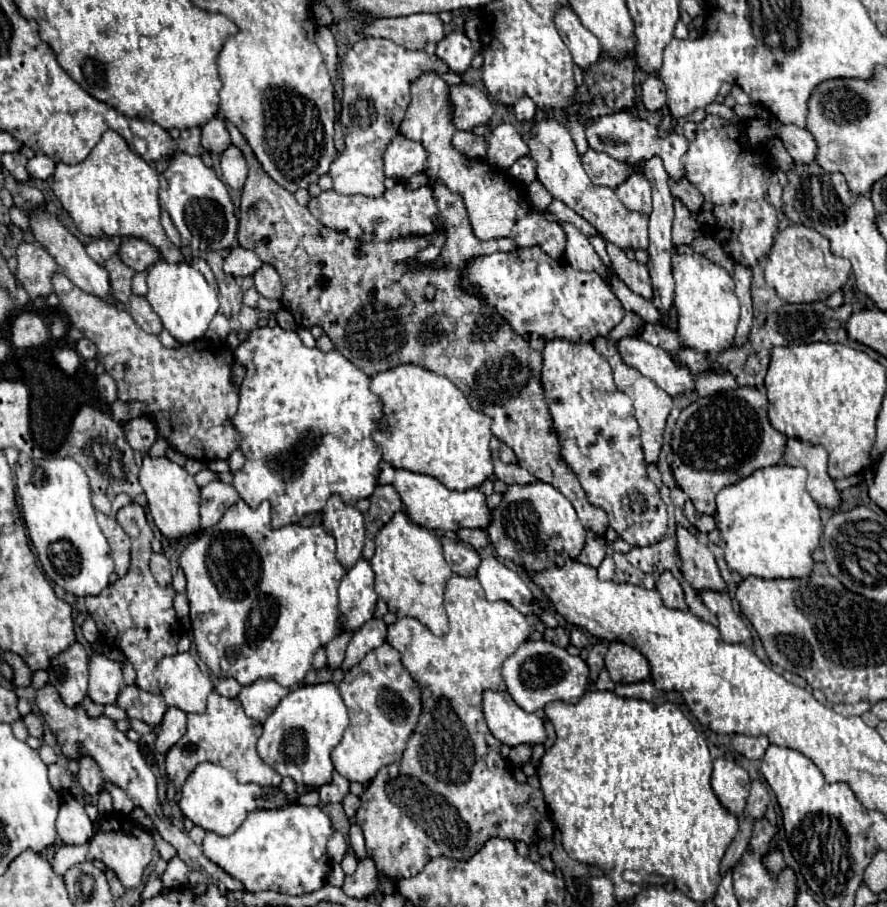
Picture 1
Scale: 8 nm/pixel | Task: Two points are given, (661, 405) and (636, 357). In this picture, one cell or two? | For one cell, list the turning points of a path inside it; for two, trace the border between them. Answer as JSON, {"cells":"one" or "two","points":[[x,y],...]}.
{"cells":"two","points":[[616,342],[617,351],[625,365],[637,369],[639,373],[642,373],[647,379],[654,381],[673,398]]}

